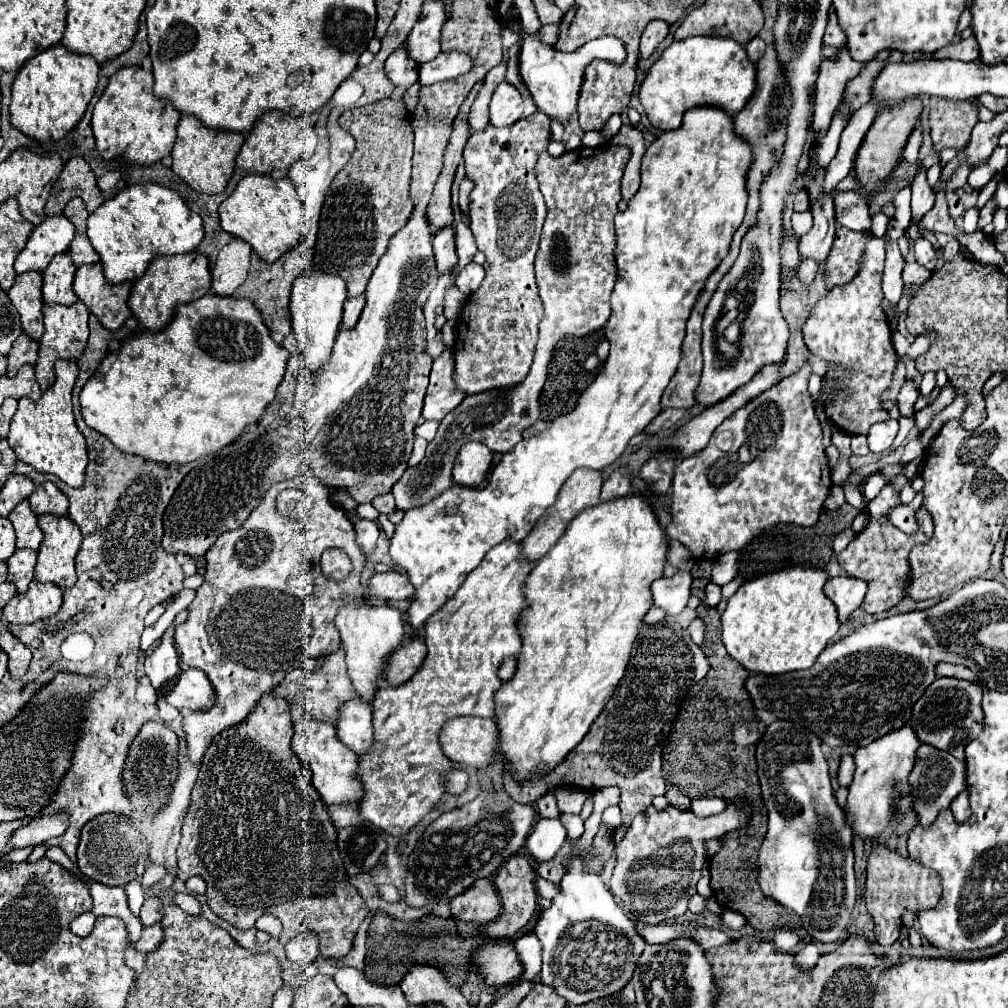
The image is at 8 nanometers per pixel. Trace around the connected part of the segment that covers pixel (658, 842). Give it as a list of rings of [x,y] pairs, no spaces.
[[[743,802],[727,804],[725,812],[711,818],[699,818],[693,812],[683,812],[673,806],[659,812],[649,806],[645,812],[635,816],[631,828],[617,844],[617,866],[611,876],[613,896],[625,910],[637,916],[641,924],[661,924],[685,914],[687,902],[695,894],[701,868],[707,860],[705,842],[747,824],[751,814],[753,808]]]

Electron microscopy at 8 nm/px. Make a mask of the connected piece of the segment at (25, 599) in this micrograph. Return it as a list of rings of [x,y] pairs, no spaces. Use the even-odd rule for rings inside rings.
[[[33,580],[29,584],[27,594],[23,596],[17,594],[9,600],[7,608],[3,608],[3,620],[7,624],[19,624],[19,626],[33,624],[57,614],[61,602],[63,594],[59,588],[55,588],[53,584],[41,584]]]

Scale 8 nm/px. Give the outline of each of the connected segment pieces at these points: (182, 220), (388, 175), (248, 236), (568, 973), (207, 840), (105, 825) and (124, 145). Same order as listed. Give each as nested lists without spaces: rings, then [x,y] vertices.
[[[147,182],[123,188],[117,196],[105,200],[93,214],[89,214],[87,236],[99,254],[109,284],[135,282],[145,274],[153,258],[193,252],[203,240],[203,220],[189,210],[177,192]]]
[[[387,98],[361,108],[353,108],[341,114],[339,124],[349,126],[349,132],[355,136],[357,146],[351,160],[331,182],[325,204],[321,210],[319,222],[319,240],[313,258],[315,268],[323,268],[327,272],[337,272],[347,280],[347,294],[357,296],[365,290],[367,280],[379,264],[379,258],[387,252],[389,240],[397,230],[401,230],[413,212],[413,202],[409,198],[409,176],[411,176],[411,154],[413,154],[413,128],[411,116],[405,108],[403,100]]]
[[[247,174],[235,188],[235,192],[219,206],[221,228],[235,238],[251,244],[253,252],[267,264],[281,258],[301,240],[303,204],[297,196],[291,180],[273,180],[263,174]]]
[[[577,846],[571,848],[571,860],[559,882],[559,894],[553,898],[553,906],[541,912],[535,934],[543,944],[543,984],[551,986],[569,1004],[585,1004],[619,992],[631,980],[635,960],[645,948],[635,924],[605,888],[601,876],[587,872],[583,852]]]
[[[265,694],[249,718],[223,730],[209,744],[185,814],[183,836],[177,848],[177,878],[185,882],[191,876],[201,876],[207,882],[209,908],[237,930],[245,932],[255,926],[259,916],[271,914],[283,922],[281,944],[303,932],[313,932],[319,938],[321,956],[325,960],[341,960],[351,952],[357,928],[369,908],[343,872],[335,842],[337,830],[329,822],[325,804],[311,784],[311,776],[303,774],[299,756],[291,750],[291,738],[293,722],[289,704],[283,698]]]
[[[99,814],[89,820],[81,830],[77,848],[77,866],[93,882],[105,886],[125,886],[141,878],[149,862],[149,842],[141,834],[141,822],[123,814]]]
[[[121,68],[111,76],[103,96],[93,110],[93,132],[97,152],[103,160],[123,156],[137,166],[151,166],[171,154],[181,114],[169,102],[153,94],[153,72],[143,68]]]

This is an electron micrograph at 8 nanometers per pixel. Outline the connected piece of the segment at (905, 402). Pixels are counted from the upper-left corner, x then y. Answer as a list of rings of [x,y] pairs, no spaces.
[[[907,380],[897,396],[897,408],[899,408],[899,416],[911,418],[913,416],[913,404],[919,398],[919,390],[915,388],[915,384],[911,380]]]

